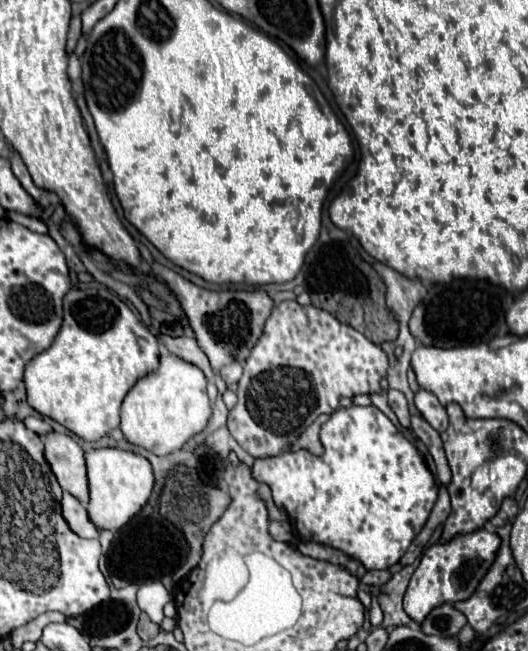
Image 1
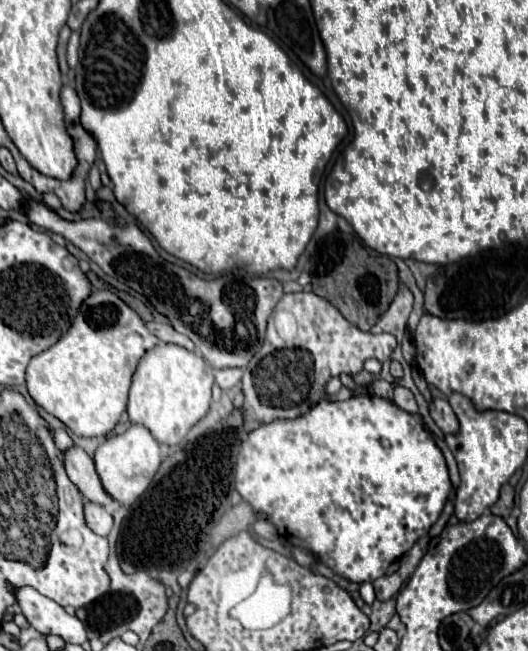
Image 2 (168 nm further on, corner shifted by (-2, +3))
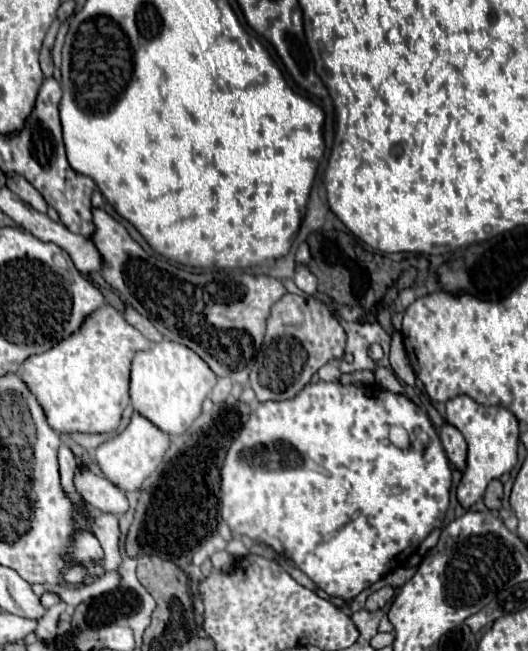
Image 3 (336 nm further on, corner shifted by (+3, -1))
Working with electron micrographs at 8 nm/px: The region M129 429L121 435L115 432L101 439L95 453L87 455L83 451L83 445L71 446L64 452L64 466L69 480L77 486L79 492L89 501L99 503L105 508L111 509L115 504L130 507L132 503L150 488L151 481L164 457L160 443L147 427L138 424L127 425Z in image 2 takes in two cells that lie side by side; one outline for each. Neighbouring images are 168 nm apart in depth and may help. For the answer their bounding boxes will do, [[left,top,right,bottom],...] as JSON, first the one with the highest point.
[[92,424,164,507],[64,445,115,509]]

